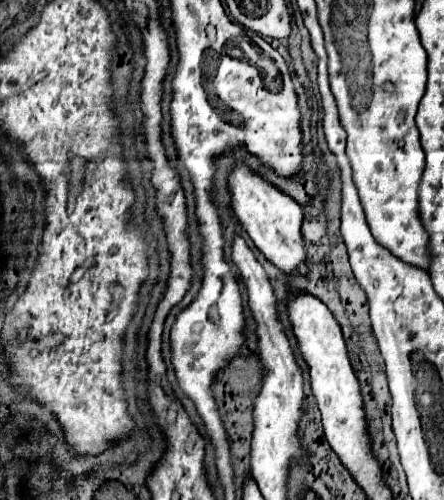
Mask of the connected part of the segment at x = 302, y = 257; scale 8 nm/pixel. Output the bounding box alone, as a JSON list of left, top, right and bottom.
[230,163,308,275]

